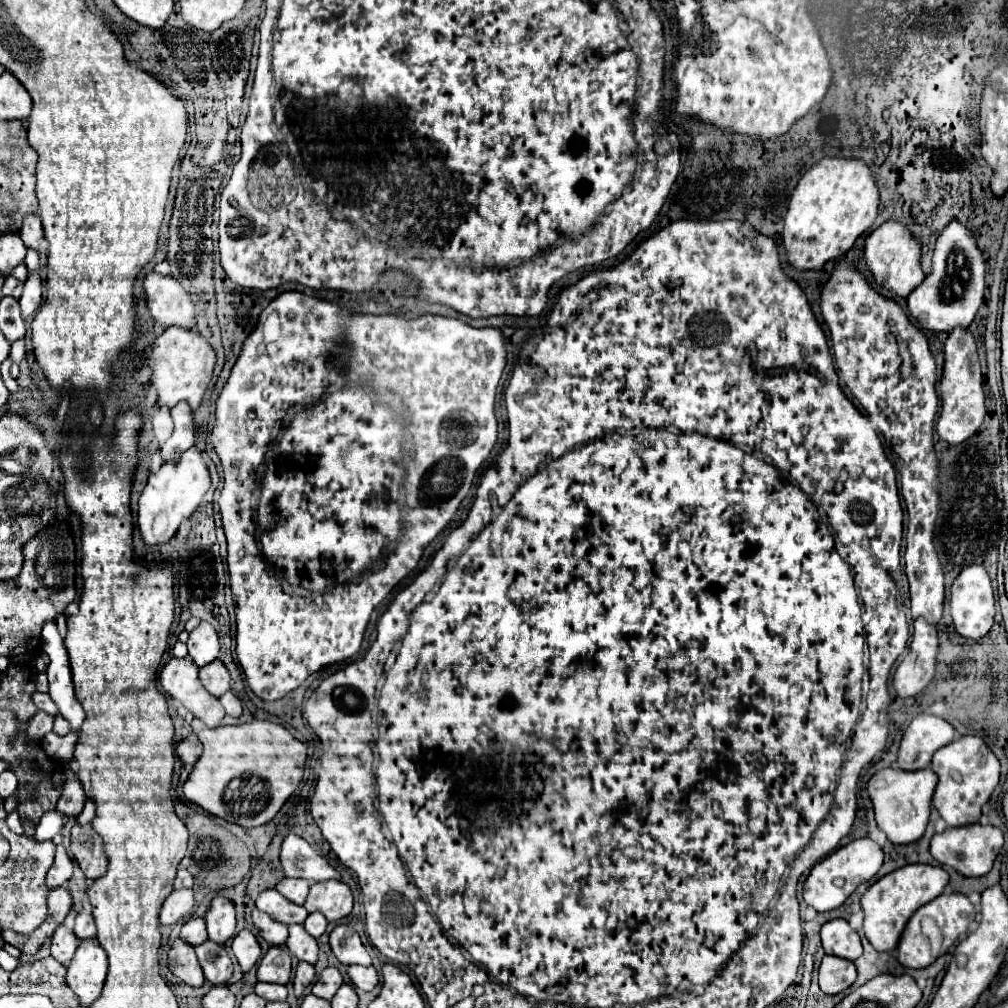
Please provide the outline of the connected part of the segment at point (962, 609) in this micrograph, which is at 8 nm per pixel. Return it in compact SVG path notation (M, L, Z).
M983 565L965 567L951 585L951 617L959 635L967 639L981 639L989 633L995 619L995 599L989 573Z

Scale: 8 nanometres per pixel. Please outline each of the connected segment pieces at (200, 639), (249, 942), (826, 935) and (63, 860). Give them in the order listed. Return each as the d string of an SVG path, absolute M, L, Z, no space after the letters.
M201 621L201 625L189 633L187 647L189 647L189 657L199 667L215 661L217 655L219 655L217 631L207 621Z
M241 929L233 941L231 941L231 951L237 957L239 965L243 971L249 971L259 959L261 959L261 947L257 937L249 929Z
M831 919L821 927L821 943L827 955L843 957L855 961L861 957L861 939L855 929L849 927L845 919Z
M57 845L55 863L53 863L53 867L49 869L47 879L45 879L47 889L57 889L57 887L65 885L71 875L73 875L73 861L71 861L71 857L67 855L65 847L63 847L63 845Z

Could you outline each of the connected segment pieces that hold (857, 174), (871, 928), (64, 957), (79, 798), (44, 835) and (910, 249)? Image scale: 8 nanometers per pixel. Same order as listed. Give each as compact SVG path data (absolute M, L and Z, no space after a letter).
M823 157L797 183L785 215L785 255L797 269L821 269L829 259L849 251L859 235L875 221L879 189L867 163L857 159Z
M905 865L881 877L877 883L873 883L861 897L861 907L865 913L863 931L869 943L877 951L893 951L911 915L921 905L929 903L933 897L939 897L947 883L949 883L949 873L943 867L935 867L935 865Z
M59 923L59 927L51 935L51 955L67 967L75 953L77 941L79 941L77 935L71 929L67 929L65 923Z
M69 763L63 765L63 775L65 775L65 783L63 783L63 793L57 801L57 809L61 813L65 813L67 817L69 815L79 815L85 801L87 801L87 797L83 793L83 787L81 787L81 781L77 779L77 775L69 767Z
M49 809L43 813L43 817L37 823L37 831L35 831L35 839L45 841L45 839L53 839L61 827L63 827L65 815L61 815L57 809Z
M889 219L869 233L865 243L865 263L877 283L891 289L899 297L907 297L925 277L921 269L921 241L909 231L907 225L897 219Z

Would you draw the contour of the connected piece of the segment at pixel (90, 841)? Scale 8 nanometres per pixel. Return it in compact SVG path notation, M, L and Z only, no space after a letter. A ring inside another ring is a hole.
M75 823L71 829L71 855L77 859L81 871L89 881L103 877L107 871L107 857L101 837L91 825Z

